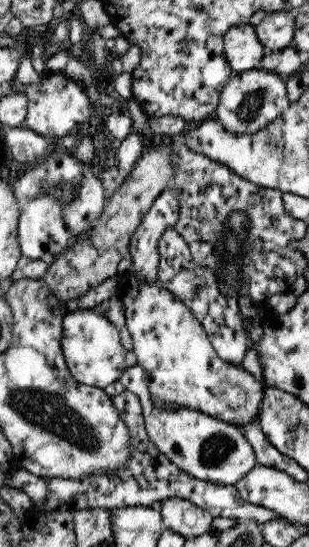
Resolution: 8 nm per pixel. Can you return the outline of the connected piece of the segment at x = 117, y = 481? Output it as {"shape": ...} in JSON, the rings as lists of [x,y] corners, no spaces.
{"shape":[[[125,390],[118,396],[114,396],[113,402],[131,433],[131,455],[125,467],[110,476],[98,475],[78,480],[45,479],[49,486],[49,495],[40,505],[33,507],[33,512],[39,514],[64,511],[73,514],[76,511],[84,512],[96,507],[101,509],[116,508],[116,506],[154,507],[156,502],[160,502],[164,498],[175,497],[193,502],[196,506],[207,510],[213,517],[249,518],[258,523],[280,517],[274,511],[269,511],[244,500],[235,485],[222,485],[194,479],[172,463],[165,454],[162,454],[152,444],[145,429],[141,402],[138,396]]]}

